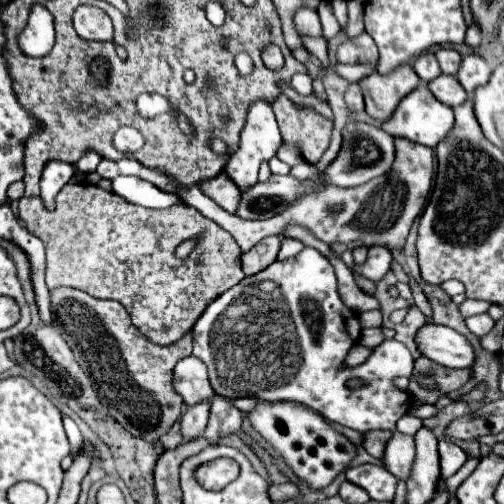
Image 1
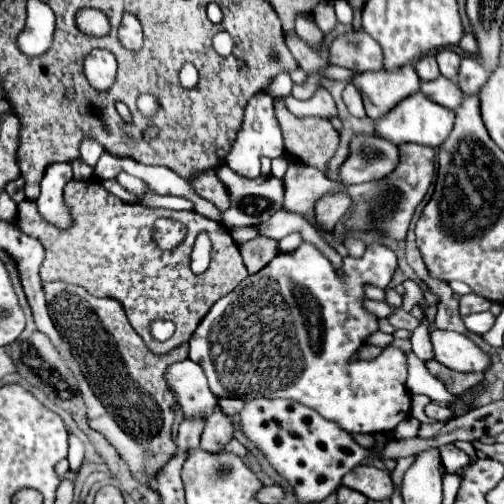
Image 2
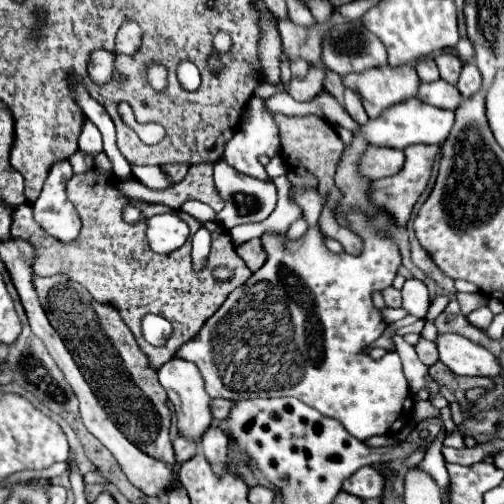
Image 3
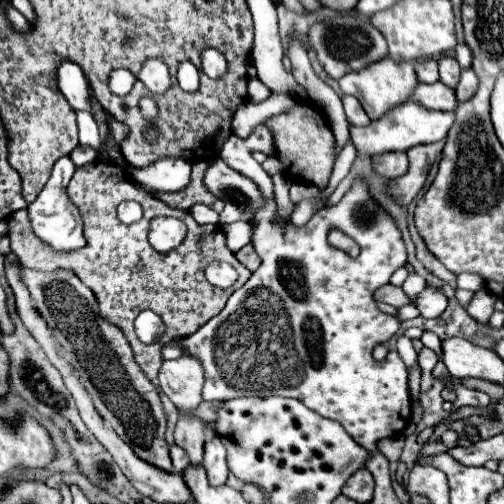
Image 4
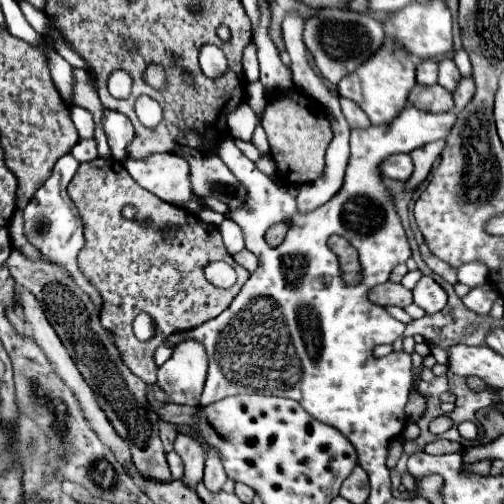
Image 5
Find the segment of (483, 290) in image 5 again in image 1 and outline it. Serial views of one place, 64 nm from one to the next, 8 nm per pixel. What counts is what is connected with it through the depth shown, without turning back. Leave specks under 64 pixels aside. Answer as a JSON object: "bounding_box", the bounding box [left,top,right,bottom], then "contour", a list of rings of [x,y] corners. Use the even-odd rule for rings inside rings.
{"bounding_box":[466,314,494,338],"contour":[[[478,314],[478,316],[466,318],[466,326],[470,328],[472,334],[476,334],[476,336],[482,338],[484,334],[488,334],[494,328],[494,320],[488,314]]]}

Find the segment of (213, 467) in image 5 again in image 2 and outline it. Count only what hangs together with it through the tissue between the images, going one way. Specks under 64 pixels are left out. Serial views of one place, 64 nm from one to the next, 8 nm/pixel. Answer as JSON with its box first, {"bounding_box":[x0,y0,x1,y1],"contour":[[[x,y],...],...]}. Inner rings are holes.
{"bounding_box":[200,404,236,452],"contour":[[[216,404],[214,412],[206,420],[206,428],[202,432],[200,448],[208,450],[208,452],[220,452],[224,448],[224,444],[228,444],[232,440],[234,432],[236,432],[234,418],[224,414],[220,410],[220,406]]]}

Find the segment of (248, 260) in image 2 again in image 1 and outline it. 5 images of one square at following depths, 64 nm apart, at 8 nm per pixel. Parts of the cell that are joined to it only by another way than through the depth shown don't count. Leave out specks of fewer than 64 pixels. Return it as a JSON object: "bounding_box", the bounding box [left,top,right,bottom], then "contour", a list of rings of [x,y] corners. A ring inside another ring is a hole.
{"bounding_box":[242,236,280,276],"contour":[[[266,236],[250,252],[246,252],[242,256],[242,272],[246,276],[262,272],[264,268],[268,268],[276,260],[278,250],[280,250],[280,238],[278,236]]]}

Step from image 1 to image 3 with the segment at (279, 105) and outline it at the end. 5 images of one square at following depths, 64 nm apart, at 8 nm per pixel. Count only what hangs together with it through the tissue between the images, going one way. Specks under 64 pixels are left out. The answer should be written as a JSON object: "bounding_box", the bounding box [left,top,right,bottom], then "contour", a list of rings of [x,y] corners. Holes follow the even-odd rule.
{"bounding_box":[276,114,344,192],"contour":[[[276,114],[276,124],[280,128],[280,146],[282,146],[282,158],[292,168],[306,168],[320,180],[320,192],[332,192],[338,190],[334,184],[334,172],[336,162],[344,150],[344,142],[340,140],[334,126],[318,116],[284,116]]]}

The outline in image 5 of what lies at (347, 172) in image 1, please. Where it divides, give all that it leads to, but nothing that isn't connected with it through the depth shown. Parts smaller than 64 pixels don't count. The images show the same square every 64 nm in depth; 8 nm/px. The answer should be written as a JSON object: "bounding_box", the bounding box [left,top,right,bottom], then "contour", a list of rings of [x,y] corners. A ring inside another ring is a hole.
{"bounding_box":[380,154,414,182],"contour":[[[392,154],[392,156],[388,156],[388,158],[380,164],[380,170],[382,170],[382,174],[388,176],[388,178],[394,178],[394,180],[404,182],[404,180],[410,178],[414,166],[412,166],[412,160],[410,160],[408,154]]]}

